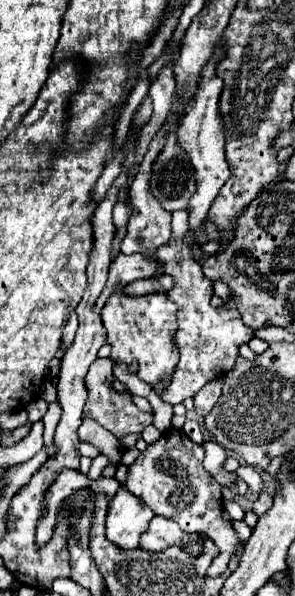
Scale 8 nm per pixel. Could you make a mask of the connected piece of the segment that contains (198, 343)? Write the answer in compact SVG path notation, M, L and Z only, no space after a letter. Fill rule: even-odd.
M184 238L180 242L170 240L164 244L164 248L156 250L154 256L140 256L140 254L120 254L112 264L110 264L110 274L108 282L102 290L102 294L94 302L94 312L100 314L104 302L108 300L110 292L118 284L130 284L138 278L156 278L160 274L168 274L174 278L174 288L168 290L168 298L178 306L176 312L176 322L178 330L174 336L174 342L180 350L180 362L174 370L174 376L170 380L170 386L160 390L160 398L168 404L178 404L198 392L204 384L216 380L218 376L226 374L238 358L238 348L252 338L244 322L240 320L240 314L236 310L226 310L226 308L214 308L210 306L210 296L212 296L212 280L208 280L202 274L202 266L192 258L190 254L190 238Z

